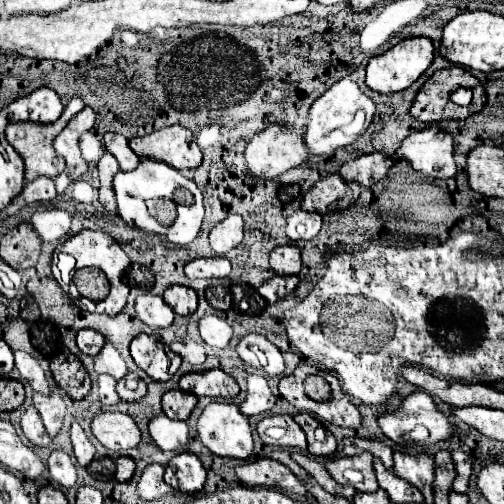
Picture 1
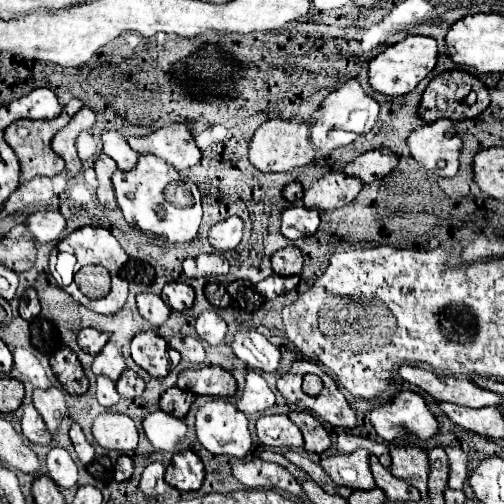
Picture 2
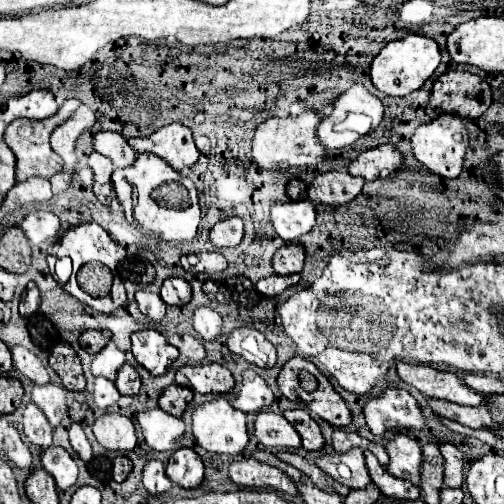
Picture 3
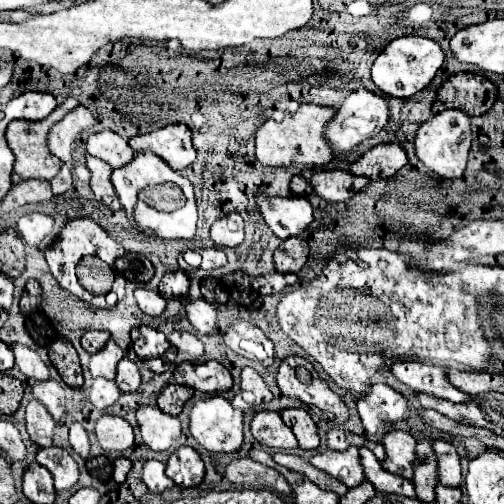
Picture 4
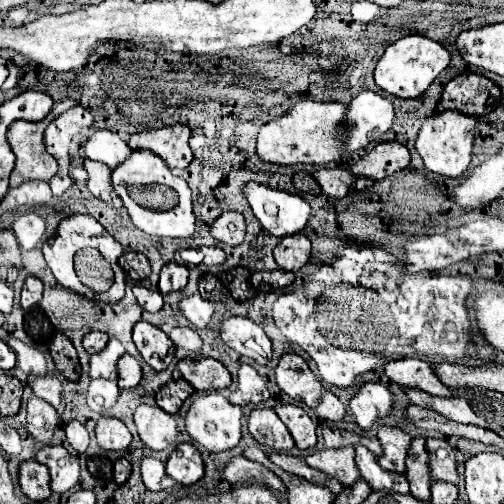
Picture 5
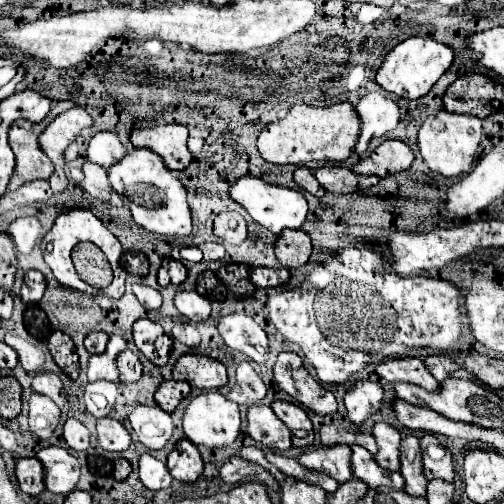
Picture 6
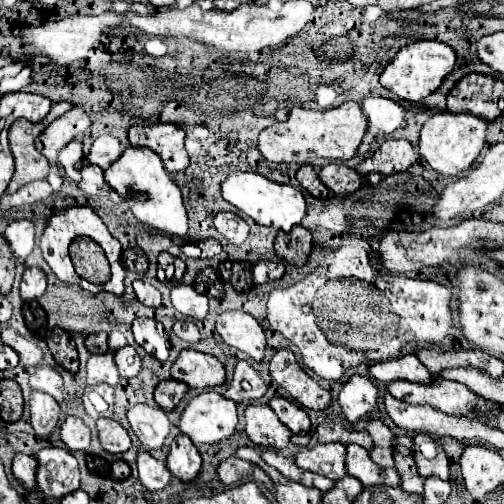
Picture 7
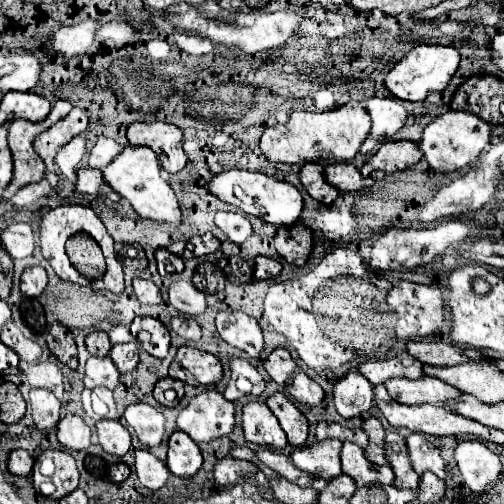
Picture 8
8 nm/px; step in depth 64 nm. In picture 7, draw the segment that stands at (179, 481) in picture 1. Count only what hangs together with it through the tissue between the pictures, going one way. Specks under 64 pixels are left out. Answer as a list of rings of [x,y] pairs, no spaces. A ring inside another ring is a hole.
[[[178,434],[170,446],[168,470],[176,478],[188,482],[196,478],[196,474],[200,472],[200,466],[202,466],[202,458],[198,448],[192,444],[192,440],[188,440],[188,436]]]

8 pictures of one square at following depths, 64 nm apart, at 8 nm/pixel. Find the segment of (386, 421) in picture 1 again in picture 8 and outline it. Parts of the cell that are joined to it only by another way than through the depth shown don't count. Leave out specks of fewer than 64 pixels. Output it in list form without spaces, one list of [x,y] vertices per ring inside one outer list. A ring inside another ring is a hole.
[[[354,370],[334,382],[332,396],[336,412],[344,418],[354,418],[372,408],[372,384]]]

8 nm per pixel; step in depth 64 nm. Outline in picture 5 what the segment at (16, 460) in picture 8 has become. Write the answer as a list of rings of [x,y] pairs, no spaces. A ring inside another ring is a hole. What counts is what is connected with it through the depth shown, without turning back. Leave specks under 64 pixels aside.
[[[26,460],[20,464],[20,488],[32,502],[42,502],[50,498],[48,470],[36,460]]]

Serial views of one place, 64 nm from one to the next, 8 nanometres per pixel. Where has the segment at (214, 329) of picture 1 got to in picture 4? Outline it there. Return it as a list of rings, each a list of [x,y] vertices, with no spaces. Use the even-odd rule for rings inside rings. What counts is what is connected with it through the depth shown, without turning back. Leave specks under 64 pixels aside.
[[[202,298],[186,304],[186,318],[200,334],[208,334],[216,328],[216,310]]]

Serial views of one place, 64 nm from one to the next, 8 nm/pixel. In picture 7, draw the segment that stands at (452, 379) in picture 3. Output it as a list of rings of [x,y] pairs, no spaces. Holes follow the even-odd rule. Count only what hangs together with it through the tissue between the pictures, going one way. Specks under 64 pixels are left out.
[[[406,354],[394,360],[378,362],[368,366],[368,374],[384,384],[390,384],[392,380],[408,380],[408,382],[418,382],[418,384],[428,384],[432,374],[424,368],[424,364],[414,356]]]

